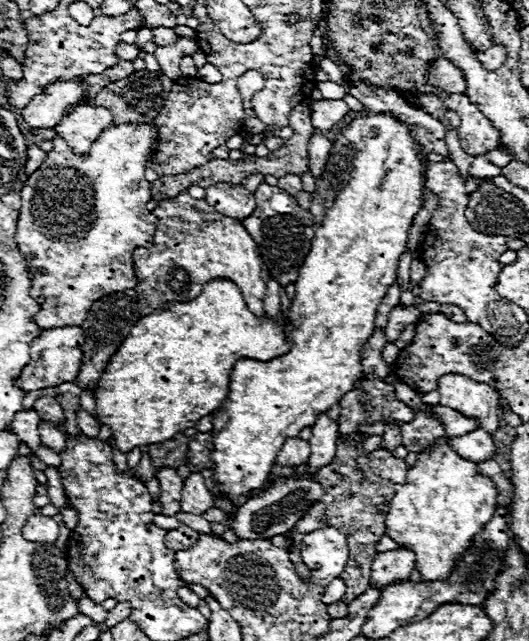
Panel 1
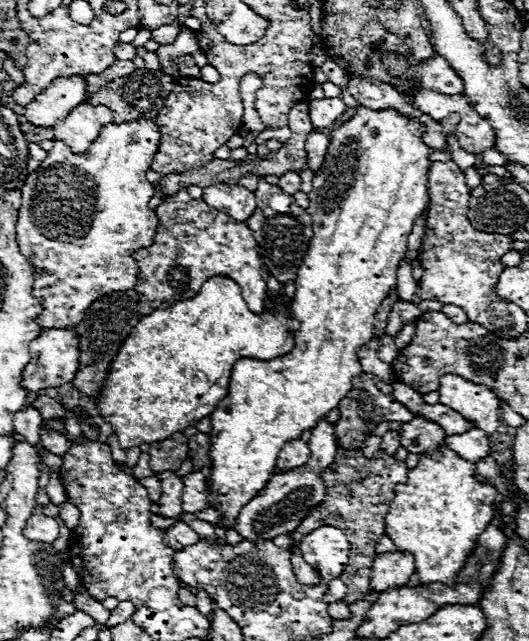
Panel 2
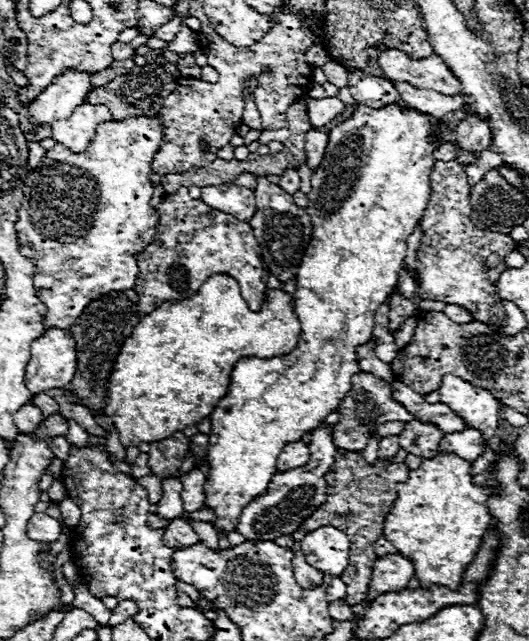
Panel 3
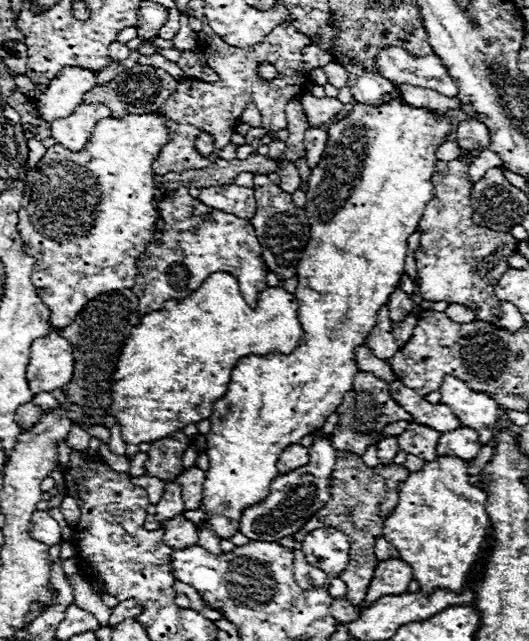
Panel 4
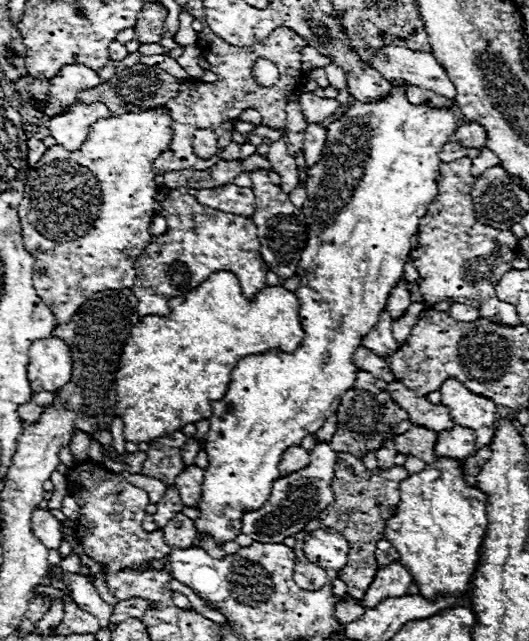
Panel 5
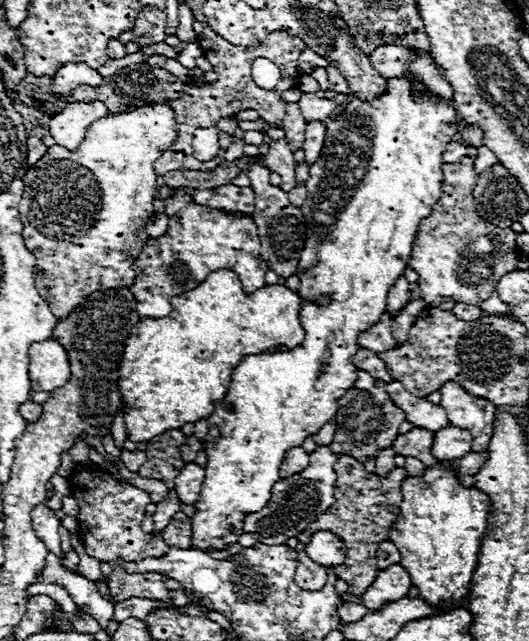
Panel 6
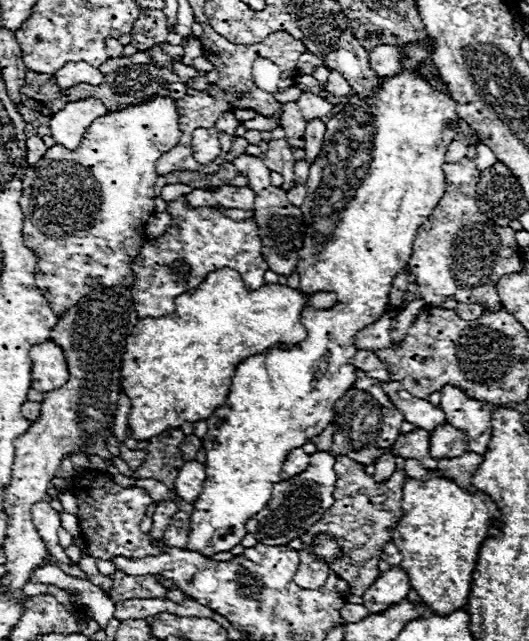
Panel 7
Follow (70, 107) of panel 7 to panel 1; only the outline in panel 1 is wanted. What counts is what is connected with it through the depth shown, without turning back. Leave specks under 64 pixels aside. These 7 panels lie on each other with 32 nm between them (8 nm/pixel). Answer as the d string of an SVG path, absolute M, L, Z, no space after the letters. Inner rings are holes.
M78 104L76 110L64 120L60 120L60 124L56 124L54 130L68 142L68 146L76 154L88 154L90 146L96 142L100 132L104 132L104 128L110 128L112 124L114 120L110 110L102 106L94 108Z

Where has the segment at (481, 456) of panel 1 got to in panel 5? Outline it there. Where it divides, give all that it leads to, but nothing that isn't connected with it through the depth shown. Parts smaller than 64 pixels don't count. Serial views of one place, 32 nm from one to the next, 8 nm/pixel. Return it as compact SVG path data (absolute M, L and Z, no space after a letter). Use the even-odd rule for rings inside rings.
M452 428L446 432L438 434L436 446L434 446L434 454L438 458L460 458L464 460L464 456L474 456L476 454L476 434L470 428Z

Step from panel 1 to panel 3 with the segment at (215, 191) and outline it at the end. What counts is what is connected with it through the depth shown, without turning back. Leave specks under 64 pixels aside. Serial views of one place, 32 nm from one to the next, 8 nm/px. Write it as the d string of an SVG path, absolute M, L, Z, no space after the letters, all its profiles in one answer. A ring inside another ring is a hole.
M236 184L206 186L202 188L200 200L206 202L210 208L236 216L238 220L250 220L252 214L256 212L254 192L244 186L236 186Z

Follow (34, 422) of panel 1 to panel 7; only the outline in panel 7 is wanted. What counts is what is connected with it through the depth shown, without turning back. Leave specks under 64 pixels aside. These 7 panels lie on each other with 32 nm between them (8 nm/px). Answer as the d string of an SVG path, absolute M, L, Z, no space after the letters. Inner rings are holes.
M24 402L22 404L22 416L26 418L26 420L30 420L30 422L34 422L38 416L40 416L40 404L38 402Z

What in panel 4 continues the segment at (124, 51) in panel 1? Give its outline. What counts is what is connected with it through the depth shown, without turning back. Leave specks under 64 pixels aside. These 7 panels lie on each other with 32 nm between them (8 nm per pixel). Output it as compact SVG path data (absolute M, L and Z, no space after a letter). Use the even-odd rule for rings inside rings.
M112 42L112 46L110 46L110 56L112 56L112 60L124 60L124 58L128 58L130 54L132 54L132 50L130 50L126 44Z

